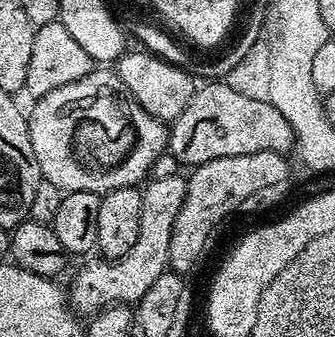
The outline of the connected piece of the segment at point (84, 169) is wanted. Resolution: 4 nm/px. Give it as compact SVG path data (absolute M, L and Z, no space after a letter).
M111 68L93 69L89 76L73 80L73 84L45 92L45 96L34 99L33 105L35 107L29 110L27 119L33 156L39 165L40 175L46 181L48 178L59 192L88 190L102 196L117 188L138 187L150 175L151 165L169 146L168 127L161 119L154 118L145 112L145 108L141 108L118 73Z

